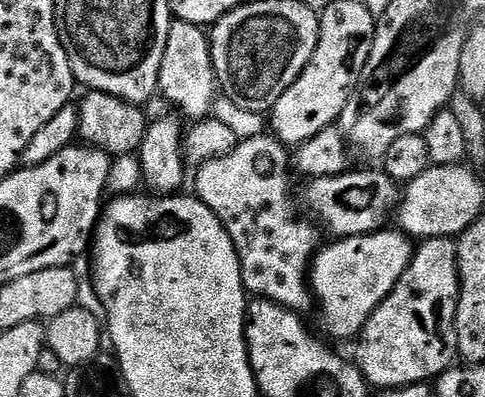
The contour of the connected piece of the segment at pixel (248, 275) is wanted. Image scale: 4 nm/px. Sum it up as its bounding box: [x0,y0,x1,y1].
[194,136,321,312]

